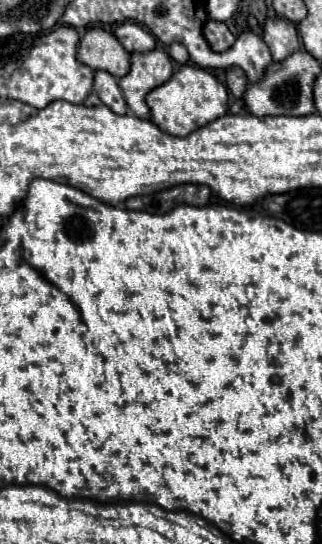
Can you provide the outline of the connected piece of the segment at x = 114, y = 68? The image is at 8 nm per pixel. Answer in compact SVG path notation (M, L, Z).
M89 27L83 31L77 59L91 69L103 69L119 79L129 71L131 55L119 45L113 33L101 27Z

